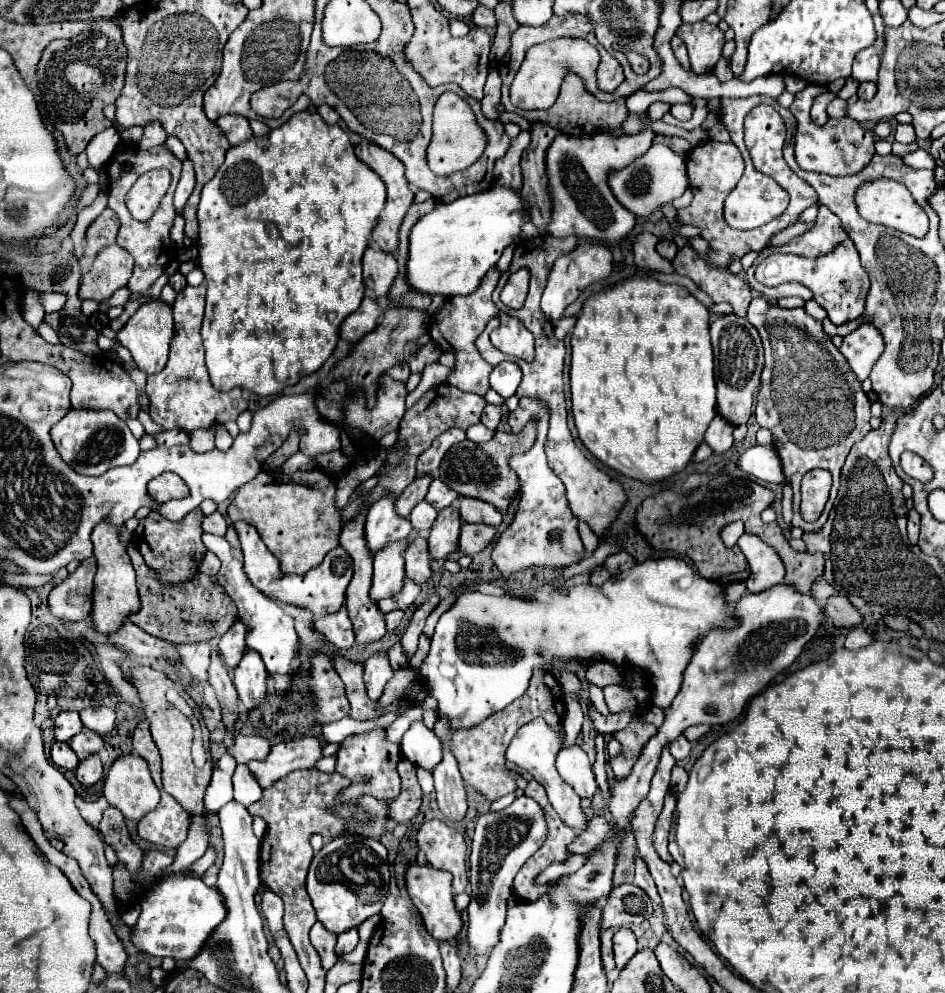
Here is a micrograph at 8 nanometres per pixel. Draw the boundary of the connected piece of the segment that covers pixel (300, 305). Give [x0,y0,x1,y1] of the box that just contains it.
[198,112,386,397]

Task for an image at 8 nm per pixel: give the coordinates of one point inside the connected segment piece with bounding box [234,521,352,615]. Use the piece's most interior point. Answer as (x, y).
(323, 590)

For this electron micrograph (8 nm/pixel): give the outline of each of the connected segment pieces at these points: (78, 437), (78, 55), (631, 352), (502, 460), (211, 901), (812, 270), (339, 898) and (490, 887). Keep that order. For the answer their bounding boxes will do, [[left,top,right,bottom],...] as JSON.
[[52,409,140,475],[38,21,126,155],[570,279,716,483],[440,429,520,513],[130,873,224,961],[756,239,870,325],[308,835,388,935],[468,795,546,955]]

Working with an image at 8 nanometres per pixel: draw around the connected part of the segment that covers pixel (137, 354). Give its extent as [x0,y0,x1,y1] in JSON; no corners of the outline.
[116,301,174,375]

